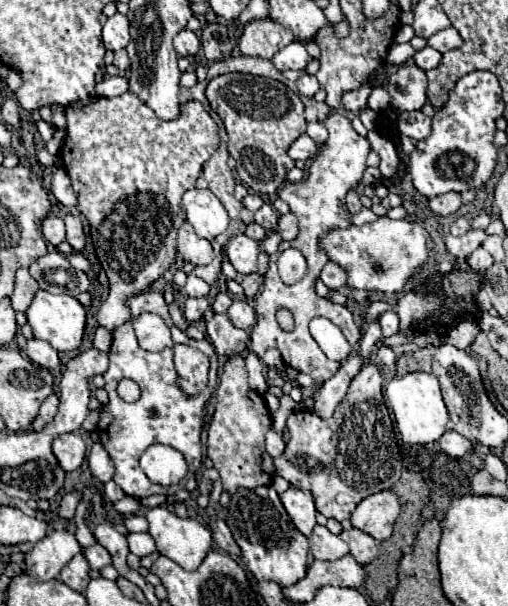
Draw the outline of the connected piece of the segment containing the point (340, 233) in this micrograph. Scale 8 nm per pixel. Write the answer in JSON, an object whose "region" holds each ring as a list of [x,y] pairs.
{"region":[[[387,216],[363,226],[351,224],[347,228],[331,228],[321,238],[319,246],[329,260],[347,272],[349,288],[375,290],[383,294],[399,294],[429,258],[425,228],[417,222],[391,220]]]}

